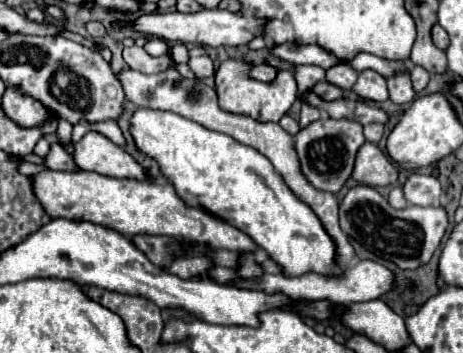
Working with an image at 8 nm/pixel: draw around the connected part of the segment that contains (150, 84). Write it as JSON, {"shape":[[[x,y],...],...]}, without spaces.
{"shape":[[[123,69],[115,75],[125,91],[125,99],[129,99],[131,103],[139,105],[139,107],[151,107],[151,109],[161,109],[161,111],[171,111],[171,113],[177,113],[185,119],[191,119],[211,131],[219,131],[219,133],[225,133],[229,137],[233,137],[235,141],[243,143],[243,145],[249,145],[253,149],[257,149],[261,155],[265,155],[275,171],[283,177],[285,185],[301,199],[305,201],[313,213],[319,217],[319,221],[323,223],[323,229],[329,233],[329,237],[333,237],[335,245],[337,245],[337,257],[335,257],[335,267],[339,269],[347,269],[351,265],[351,261],[355,259],[355,251],[349,243],[349,239],[345,237],[345,233],[341,231],[339,227],[339,203],[337,203],[337,197],[333,193],[321,193],[319,189],[313,189],[313,185],[309,185],[309,181],[305,181],[305,175],[301,173],[301,165],[297,161],[297,151],[293,149],[293,135],[289,135],[287,131],[283,131],[279,127],[279,123],[263,123],[263,121],[257,121],[249,115],[237,115],[237,113],[229,113],[229,111],[223,111],[217,103],[217,93],[213,87],[205,85],[203,81],[199,79],[185,79],[179,75],[179,71],[175,69],[167,69],[167,71],[161,71],[161,73],[141,73],[141,71],[135,71],[135,69]]]}

